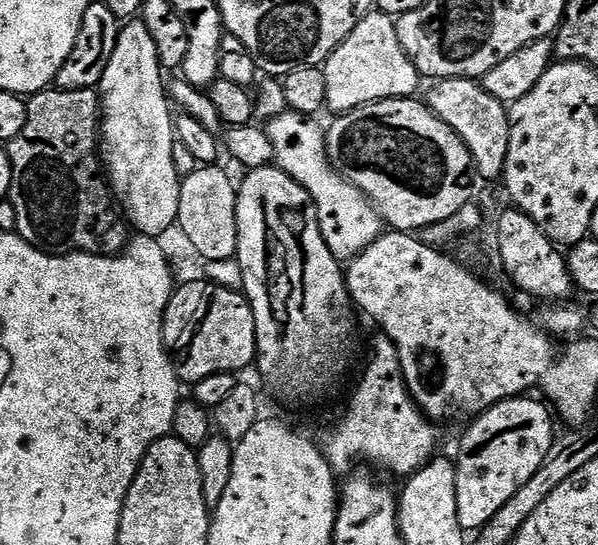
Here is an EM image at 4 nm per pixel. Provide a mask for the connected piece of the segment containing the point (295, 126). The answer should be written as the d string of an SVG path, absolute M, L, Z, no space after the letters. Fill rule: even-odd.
M283 110L280 116L273 117L269 122L266 121L265 127L269 134L269 142L273 142L275 147L274 167L289 174L289 178L293 178L311 195L317 206L317 214L323 225L323 237L329 250L334 254L336 260L349 262L355 256L362 254L376 238L383 235L385 225L382 216L376 212L375 205L371 203L371 199L357 186L349 183L331 164L327 153L327 133L324 125L319 125L317 121L318 119L309 118L300 112Z

